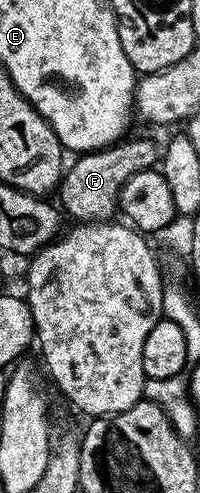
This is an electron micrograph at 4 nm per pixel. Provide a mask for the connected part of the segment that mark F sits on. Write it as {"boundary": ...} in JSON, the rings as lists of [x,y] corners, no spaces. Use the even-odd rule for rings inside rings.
{"boundary":[[[137,137],[134,141],[122,139],[116,145],[97,149],[94,153],[83,153],[76,158],[73,166],[64,170],[59,186],[61,201],[59,205],[66,214],[69,213],[77,223],[91,221],[108,221],[118,212],[117,200],[123,183],[131,175],[144,169],[152,169],[158,164],[159,149],[149,141]],[[114,213],[114,214],[113,214]]]}

